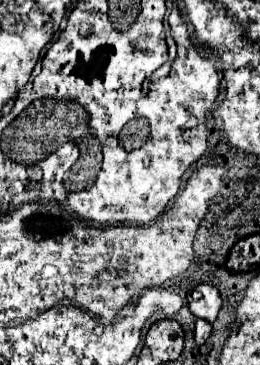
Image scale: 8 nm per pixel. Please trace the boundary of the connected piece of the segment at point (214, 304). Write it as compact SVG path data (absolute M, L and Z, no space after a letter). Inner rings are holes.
M199 284L193 290L199 292L201 298L195 298L193 292L187 294L187 302L189 302L191 314L195 318L203 318L207 322L213 322L217 318L219 308L221 308L221 296L219 296L217 288L211 286L211 284Z

